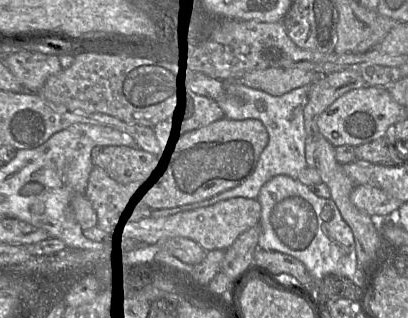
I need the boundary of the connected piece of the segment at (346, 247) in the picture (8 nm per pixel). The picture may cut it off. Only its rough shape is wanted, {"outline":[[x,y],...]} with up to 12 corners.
{"outline":[[287,175],[262,186],[258,248],[315,281],[354,279],[354,235],[331,198]]}

